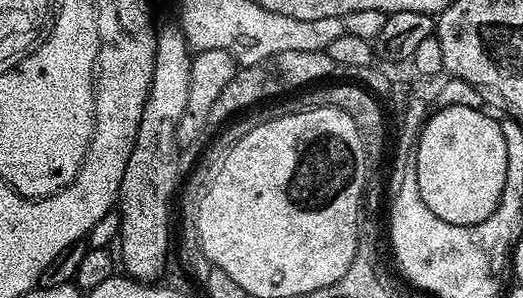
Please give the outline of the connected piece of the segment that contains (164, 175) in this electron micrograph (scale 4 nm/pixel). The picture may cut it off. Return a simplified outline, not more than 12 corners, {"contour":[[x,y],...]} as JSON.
{"contour":[[179,24],[160,36],[118,202],[118,261],[168,261],[180,121],[194,97]]}

